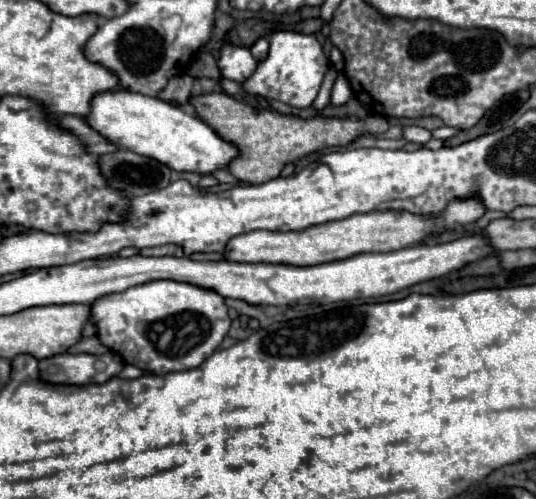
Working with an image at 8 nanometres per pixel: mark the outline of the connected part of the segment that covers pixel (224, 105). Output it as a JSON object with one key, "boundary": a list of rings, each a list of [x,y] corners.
{"boundary":[[[202,94],[192,96],[192,106],[198,116],[210,124],[224,140],[234,142],[240,148],[240,158],[232,160],[230,172],[250,184],[264,184],[280,176],[286,164],[294,164],[300,158],[320,152],[332,146],[348,146],[352,140],[364,134],[384,134],[388,122],[382,116],[368,118],[300,118],[292,114],[274,112],[268,108],[254,108],[244,100],[228,94]]]}

